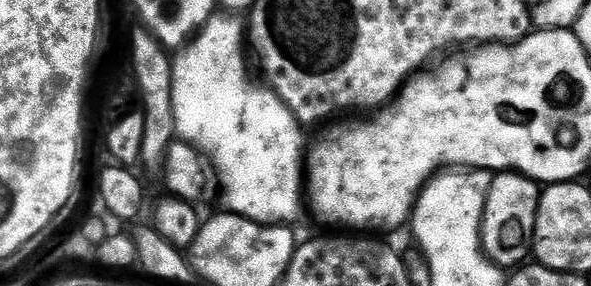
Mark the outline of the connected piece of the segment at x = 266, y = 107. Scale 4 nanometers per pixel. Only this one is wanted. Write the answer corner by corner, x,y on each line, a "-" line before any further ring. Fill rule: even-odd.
213,16
207,25
195,36
194,40
174,59
174,74
172,76
172,100
175,108
177,134
184,143
190,143
200,151
206,152
213,159
218,173
223,173
227,181
227,206
226,209
233,214
239,214
264,226
281,226
284,224
295,224
299,213
305,206
305,158
303,162
303,134
304,127
300,126
295,114
288,106
276,96
274,90
266,85
254,86
251,78
247,75
247,62
243,59
243,34
245,38
245,26
239,23
240,19
235,16

